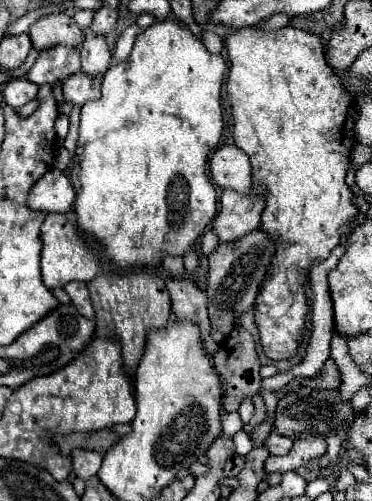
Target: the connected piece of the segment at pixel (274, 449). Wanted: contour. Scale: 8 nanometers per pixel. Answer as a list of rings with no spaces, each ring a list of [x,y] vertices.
[[[271,431],[267,441],[263,443],[271,455],[287,455],[291,451],[291,445],[293,441],[291,439],[285,439],[283,435],[277,435],[277,431]]]

